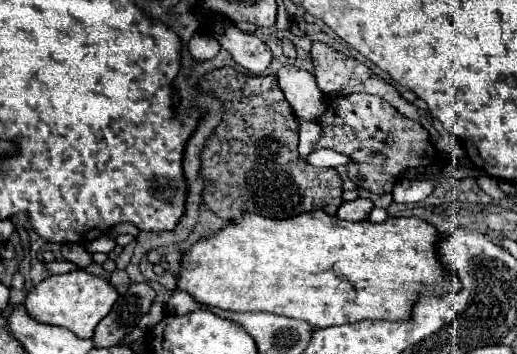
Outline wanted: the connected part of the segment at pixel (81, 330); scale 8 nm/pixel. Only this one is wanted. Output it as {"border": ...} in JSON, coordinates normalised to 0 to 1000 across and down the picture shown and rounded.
{"border":[[[143,763],[132,774],[93,780],[77,802],[70,802],[50,831],[46,870],[70,910],[132,927],[151,955],[178,955],[186,915],[213,881],[224,842],[228,842],[228,825],[213,797],[174,774],[166,763]]]}

